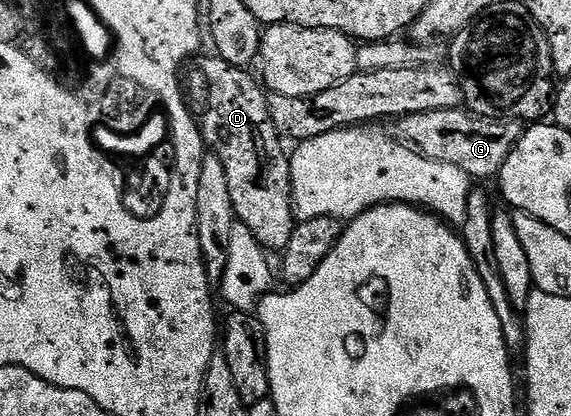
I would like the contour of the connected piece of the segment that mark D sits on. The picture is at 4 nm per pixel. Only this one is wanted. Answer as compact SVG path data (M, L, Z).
M198 54L188 64L189 72L187 72L188 67L184 72L183 90L187 96L187 102L199 120L199 128L201 136L205 138L206 148L217 155L223 165L236 222L247 225L258 247L269 253L280 253L285 250L287 241L291 241L291 233L295 226L295 212L289 155L281 148L282 136L278 135L269 116L269 95L256 78L253 80L248 75L250 72L246 68L233 67L227 61L217 58L216 54L205 54Z

